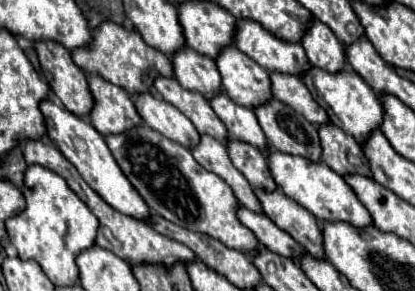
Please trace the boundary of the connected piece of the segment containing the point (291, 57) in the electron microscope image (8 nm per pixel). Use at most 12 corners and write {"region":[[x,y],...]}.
{"region":[[240,20],[236,48],[268,72],[304,76],[302,44]]}

